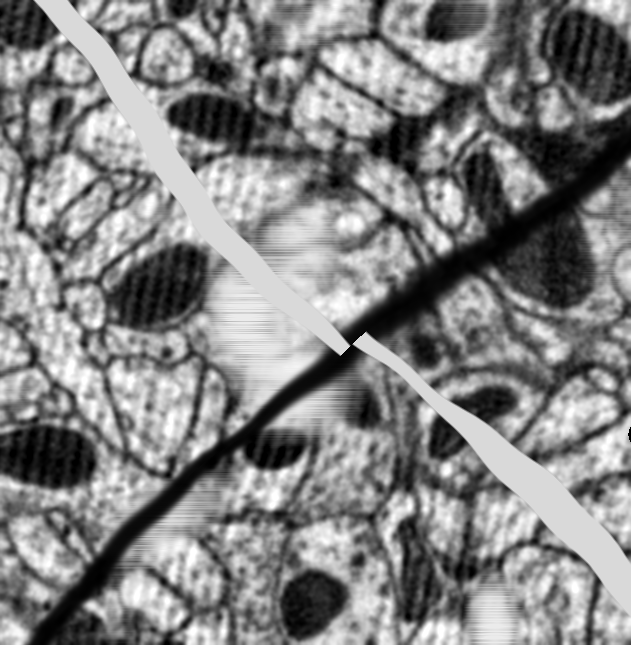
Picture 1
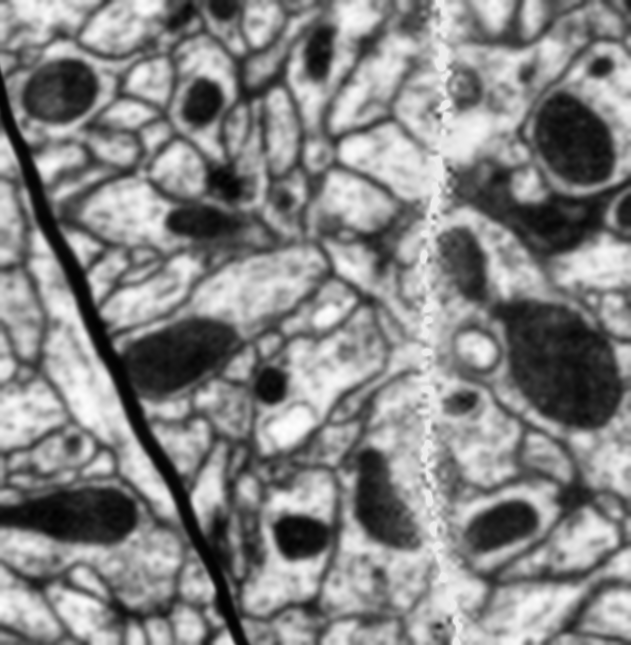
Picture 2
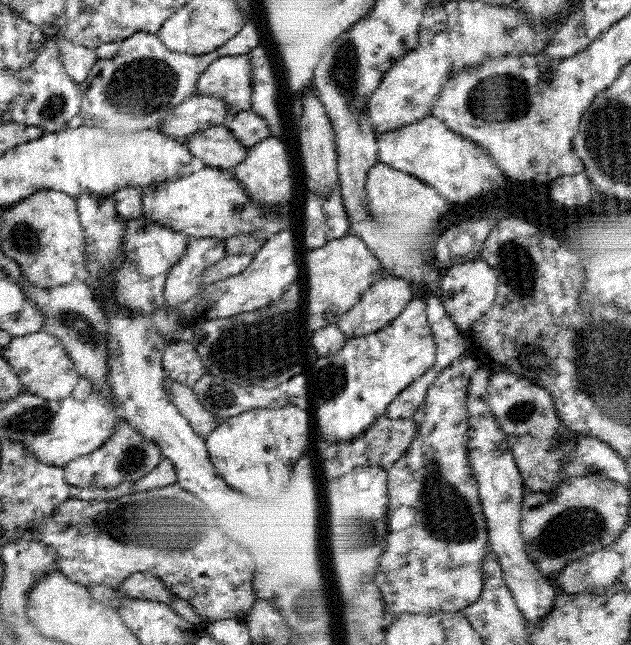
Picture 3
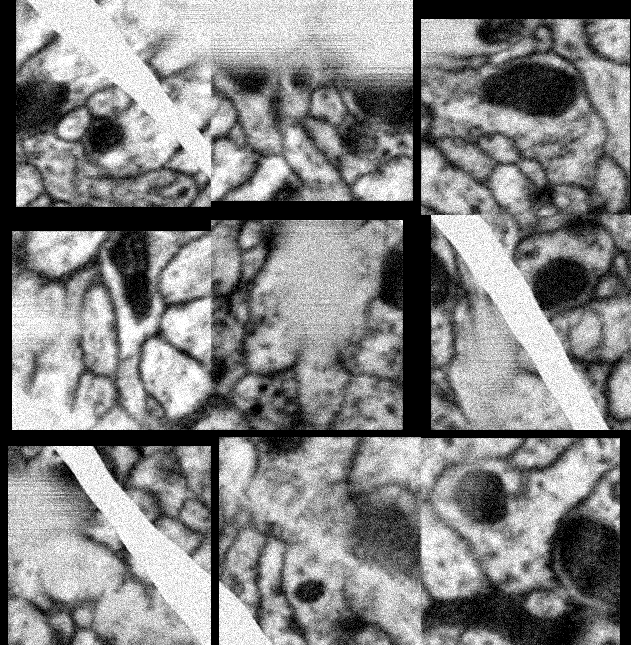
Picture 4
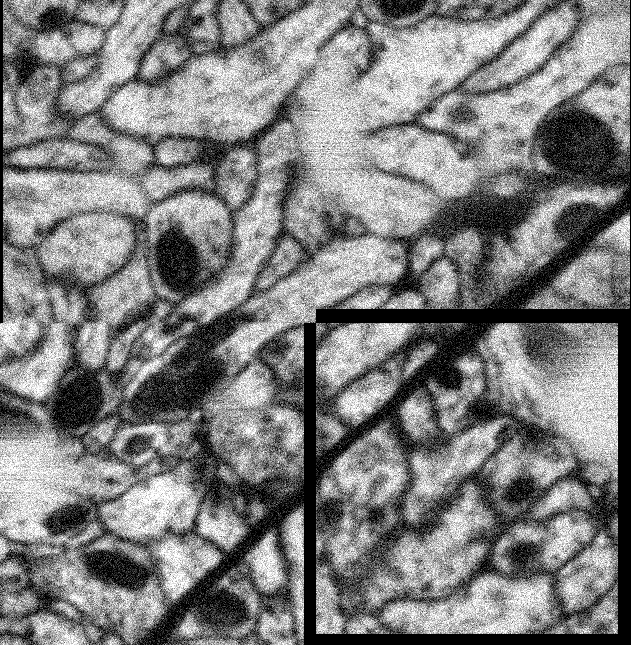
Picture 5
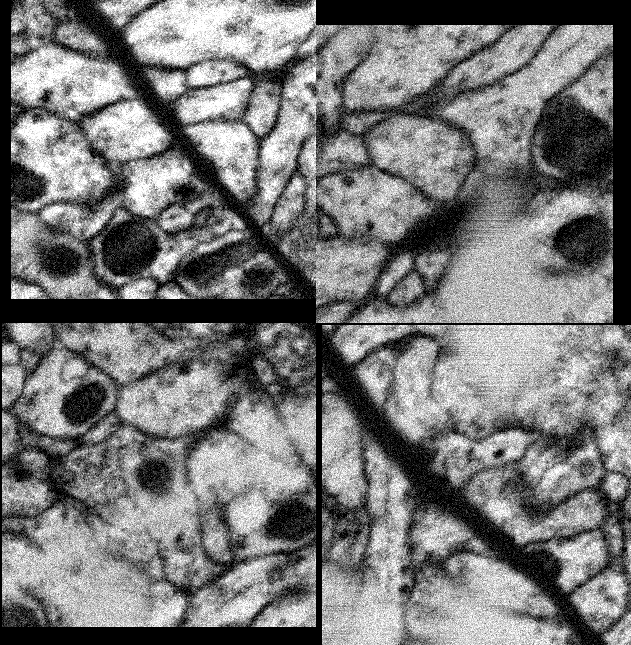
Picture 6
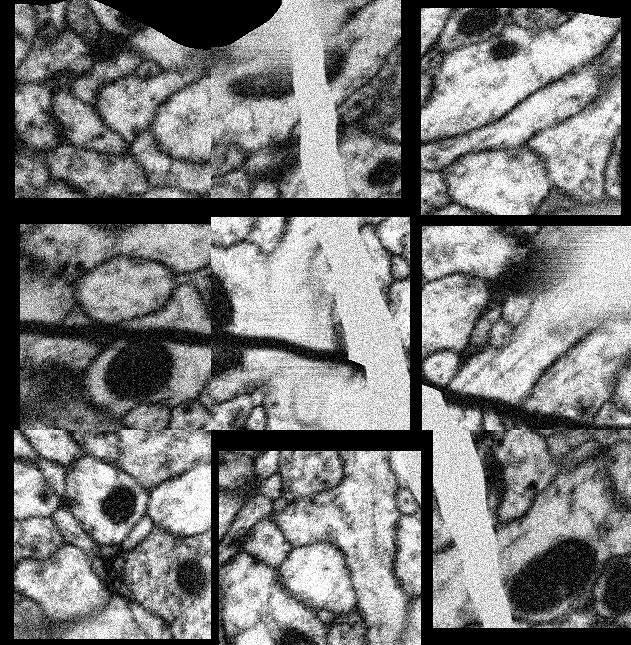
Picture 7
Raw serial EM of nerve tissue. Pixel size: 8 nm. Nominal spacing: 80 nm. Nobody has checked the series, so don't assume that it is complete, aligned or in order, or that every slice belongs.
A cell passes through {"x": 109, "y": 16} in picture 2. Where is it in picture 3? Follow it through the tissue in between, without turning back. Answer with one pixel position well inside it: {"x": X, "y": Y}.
{"x": 207, "y": 23}

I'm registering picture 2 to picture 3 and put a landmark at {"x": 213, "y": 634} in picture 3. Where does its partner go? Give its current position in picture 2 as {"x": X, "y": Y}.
{"x": 141, "y": 629}

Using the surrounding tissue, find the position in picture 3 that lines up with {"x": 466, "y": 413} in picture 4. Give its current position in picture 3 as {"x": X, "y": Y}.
{"x": 491, "y": 644}

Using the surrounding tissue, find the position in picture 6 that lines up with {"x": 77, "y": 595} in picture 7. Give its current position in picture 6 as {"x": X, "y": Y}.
{"x": 16, "y": 492}

